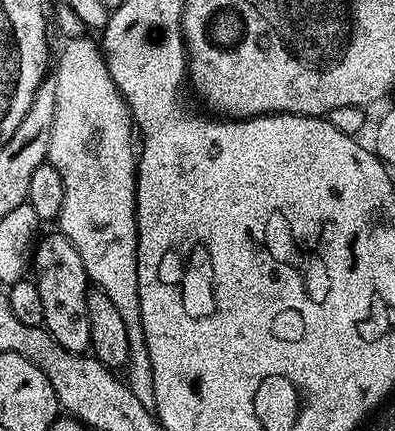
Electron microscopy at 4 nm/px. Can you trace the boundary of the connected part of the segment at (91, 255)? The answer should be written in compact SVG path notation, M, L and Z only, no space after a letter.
M89 36L71 38L64 44L66 46L62 48L61 55L58 58L56 55L55 58L55 70L57 66L57 75L55 75L55 124L51 128L51 148L49 149L49 157L47 159L55 168L55 172L59 172L59 177L63 180L63 208L59 212L56 225L59 227L60 233L65 234L67 240L71 240L71 244L75 244L75 248L79 252L79 260L83 260L83 268L87 272L90 283L96 289L102 290L115 303L115 308L119 308L119 317L123 320L123 325L127 327L127 340L129 341L129 365L124 371L123 381L129 386L132 395L136 395L136 399L145 408L153 412L155 411L155 376L151 368L149 349L145 343L143 320L141 319L141 309L139 308L139 276L137 275L137 159L139 154L135 146L133 150L135 127L129 112L129 105L125 102L125 97L119 92L115 80L111 80L111 72L107 68L105 56L101 52L100 45L94 39L92 42Z

